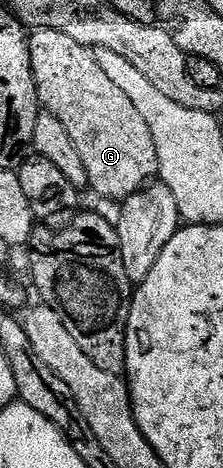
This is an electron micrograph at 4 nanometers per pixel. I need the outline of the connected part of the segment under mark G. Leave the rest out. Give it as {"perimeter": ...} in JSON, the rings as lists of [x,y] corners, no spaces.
{"perimeter":[[[53,29],[32,30],[27,48],[39,106],[65,125],[73,145],[77,145],[85,165],[87,187],[103,199],[122,201],[150,184],[159,169],[153,133],[149,133],[149,125],[145,125],[145,117],[141,117],[133,101],[101,69],[95,51]]]}

